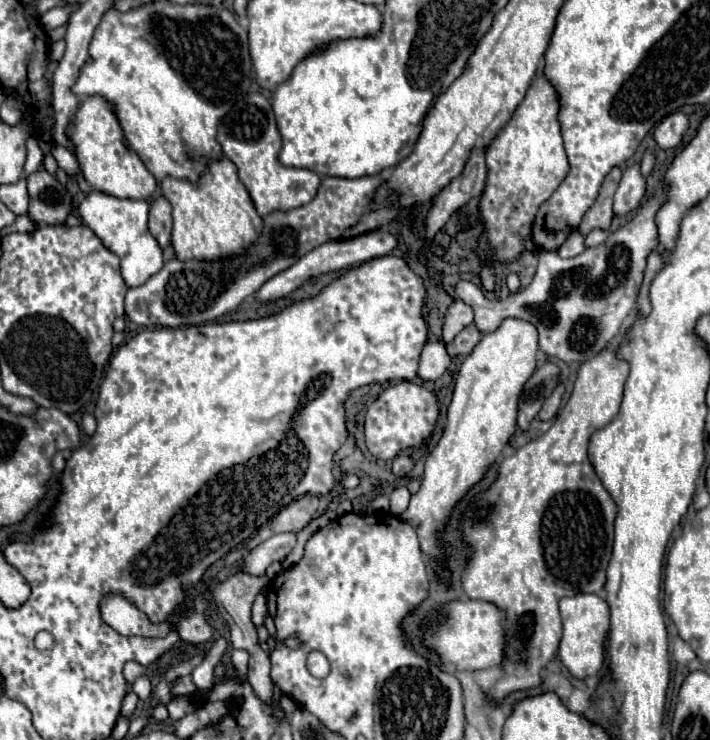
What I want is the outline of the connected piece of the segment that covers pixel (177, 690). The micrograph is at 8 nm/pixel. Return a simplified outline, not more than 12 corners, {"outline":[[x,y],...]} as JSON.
{"outline":[[190,675],[180,677],[174,685],[174,695],[192,695],[196,687]]}

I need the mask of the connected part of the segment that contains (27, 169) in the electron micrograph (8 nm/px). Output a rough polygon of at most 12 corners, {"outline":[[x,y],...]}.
{"outline":[[28,139],[24,173],[30,175],[42,167],[42,151],[36,139]]}

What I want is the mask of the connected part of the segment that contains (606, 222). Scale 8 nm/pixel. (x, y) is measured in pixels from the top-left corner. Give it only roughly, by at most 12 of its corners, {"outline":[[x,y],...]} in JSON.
{"outline":[[622,171],[606,175],[596,203],[578,225],[584,235],[608,229]]}

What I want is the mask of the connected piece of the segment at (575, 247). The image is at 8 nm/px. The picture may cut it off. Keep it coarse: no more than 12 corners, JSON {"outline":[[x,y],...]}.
{"outline":[[574,229],[558,249],[560,255],[582,253],[584,235]]}

